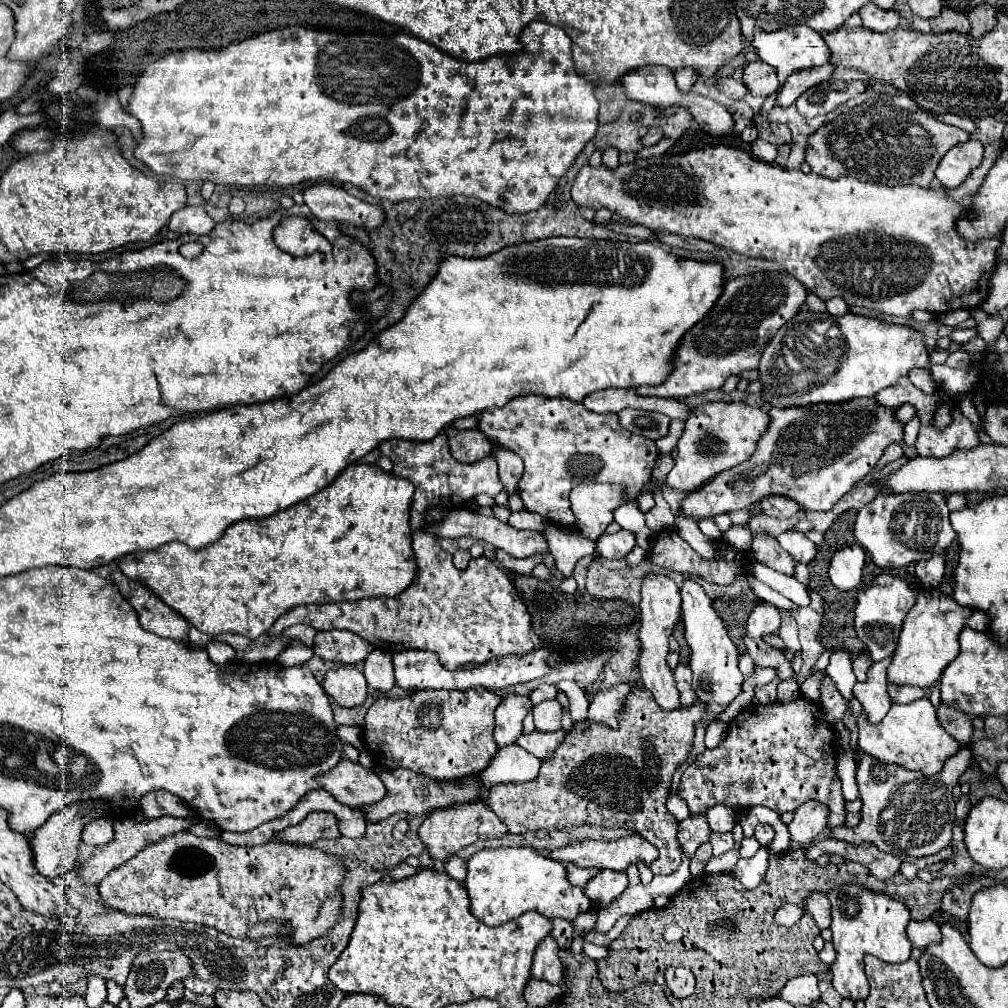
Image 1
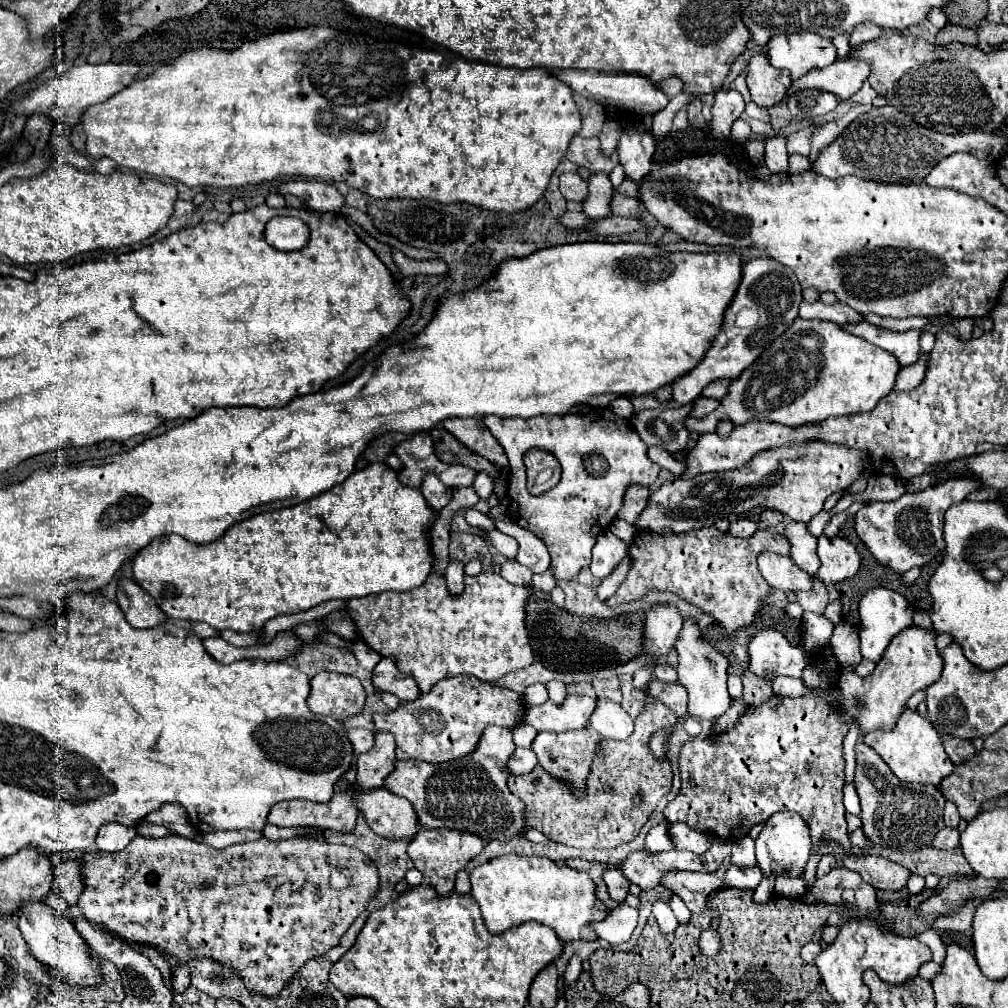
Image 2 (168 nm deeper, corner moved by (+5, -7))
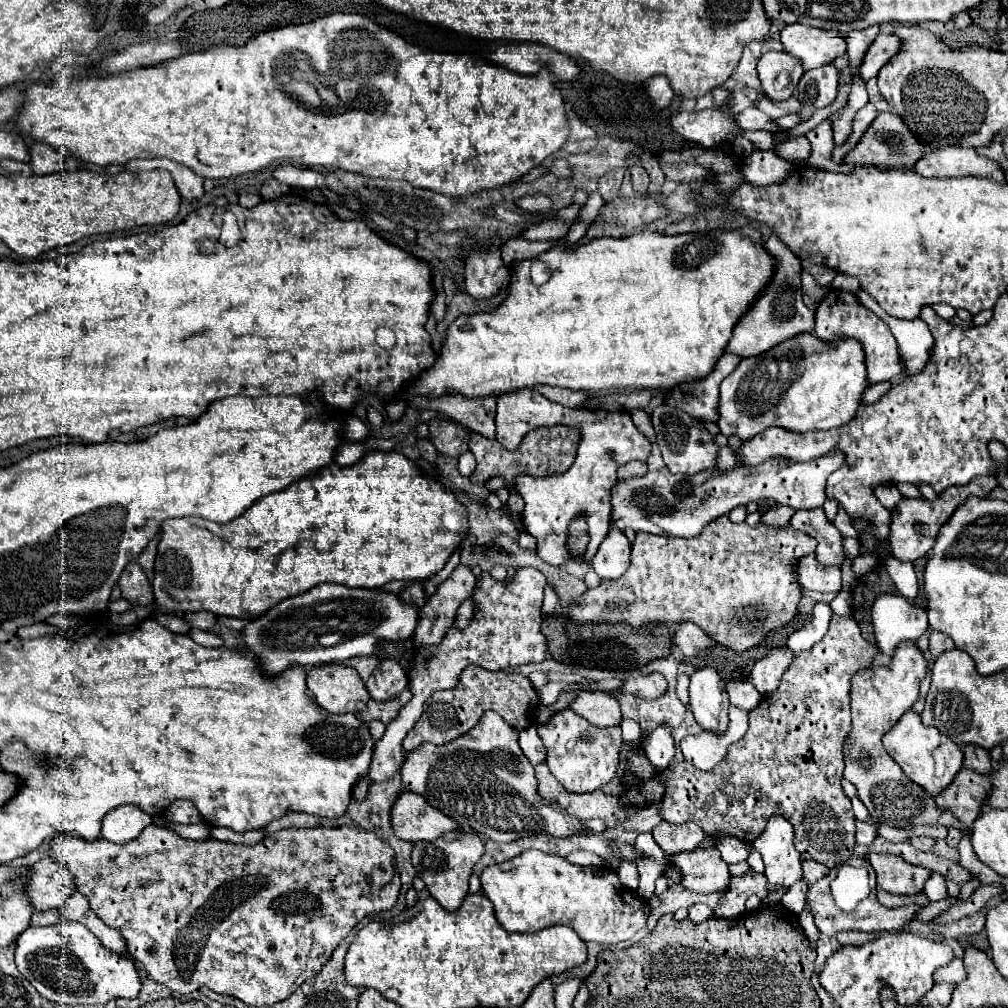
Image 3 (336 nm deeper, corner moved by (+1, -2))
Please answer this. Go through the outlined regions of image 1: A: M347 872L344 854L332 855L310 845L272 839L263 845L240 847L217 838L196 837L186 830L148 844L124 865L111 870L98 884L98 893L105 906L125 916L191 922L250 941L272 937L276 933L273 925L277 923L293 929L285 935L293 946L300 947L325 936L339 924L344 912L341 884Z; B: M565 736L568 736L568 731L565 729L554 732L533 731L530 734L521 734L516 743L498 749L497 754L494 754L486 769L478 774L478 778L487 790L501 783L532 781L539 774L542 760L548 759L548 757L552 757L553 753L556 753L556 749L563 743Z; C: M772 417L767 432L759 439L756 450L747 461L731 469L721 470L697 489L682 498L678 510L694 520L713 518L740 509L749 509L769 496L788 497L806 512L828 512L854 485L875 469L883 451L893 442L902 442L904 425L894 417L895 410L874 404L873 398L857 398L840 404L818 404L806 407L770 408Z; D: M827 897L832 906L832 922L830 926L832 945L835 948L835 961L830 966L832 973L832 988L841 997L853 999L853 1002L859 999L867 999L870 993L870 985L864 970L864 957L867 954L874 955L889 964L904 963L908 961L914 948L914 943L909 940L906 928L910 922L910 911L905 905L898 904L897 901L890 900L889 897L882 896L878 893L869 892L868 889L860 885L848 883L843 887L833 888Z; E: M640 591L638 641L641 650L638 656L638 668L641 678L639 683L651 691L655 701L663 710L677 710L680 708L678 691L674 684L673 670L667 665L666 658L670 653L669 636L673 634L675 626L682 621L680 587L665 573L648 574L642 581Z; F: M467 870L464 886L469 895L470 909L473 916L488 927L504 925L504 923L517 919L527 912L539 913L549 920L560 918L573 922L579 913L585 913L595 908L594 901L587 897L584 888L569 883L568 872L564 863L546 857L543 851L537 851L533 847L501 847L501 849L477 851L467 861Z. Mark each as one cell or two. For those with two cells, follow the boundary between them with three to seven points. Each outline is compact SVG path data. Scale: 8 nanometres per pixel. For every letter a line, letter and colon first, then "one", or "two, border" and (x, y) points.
A: one
B: two, border (517, 742), (529, 751), (541, 760)
C: one
D: one
E: one
F: one

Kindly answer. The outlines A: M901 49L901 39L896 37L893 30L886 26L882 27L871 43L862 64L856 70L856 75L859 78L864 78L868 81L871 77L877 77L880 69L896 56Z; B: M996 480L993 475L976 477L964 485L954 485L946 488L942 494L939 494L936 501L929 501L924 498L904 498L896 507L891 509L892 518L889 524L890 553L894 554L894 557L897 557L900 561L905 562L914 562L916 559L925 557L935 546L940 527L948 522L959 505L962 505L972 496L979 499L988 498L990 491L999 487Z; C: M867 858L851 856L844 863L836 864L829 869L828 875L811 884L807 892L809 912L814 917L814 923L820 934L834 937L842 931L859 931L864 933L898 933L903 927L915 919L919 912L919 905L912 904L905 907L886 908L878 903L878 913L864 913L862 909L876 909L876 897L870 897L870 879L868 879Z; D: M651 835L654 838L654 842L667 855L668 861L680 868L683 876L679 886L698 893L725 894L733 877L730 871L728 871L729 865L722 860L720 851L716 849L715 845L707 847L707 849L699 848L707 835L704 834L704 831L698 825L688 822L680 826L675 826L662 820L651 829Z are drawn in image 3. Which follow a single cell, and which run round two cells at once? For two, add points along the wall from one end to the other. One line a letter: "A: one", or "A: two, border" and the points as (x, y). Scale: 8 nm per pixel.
A: one
B: one
C: one
D: two, border (698, 848), (672, 853), (667, 856)

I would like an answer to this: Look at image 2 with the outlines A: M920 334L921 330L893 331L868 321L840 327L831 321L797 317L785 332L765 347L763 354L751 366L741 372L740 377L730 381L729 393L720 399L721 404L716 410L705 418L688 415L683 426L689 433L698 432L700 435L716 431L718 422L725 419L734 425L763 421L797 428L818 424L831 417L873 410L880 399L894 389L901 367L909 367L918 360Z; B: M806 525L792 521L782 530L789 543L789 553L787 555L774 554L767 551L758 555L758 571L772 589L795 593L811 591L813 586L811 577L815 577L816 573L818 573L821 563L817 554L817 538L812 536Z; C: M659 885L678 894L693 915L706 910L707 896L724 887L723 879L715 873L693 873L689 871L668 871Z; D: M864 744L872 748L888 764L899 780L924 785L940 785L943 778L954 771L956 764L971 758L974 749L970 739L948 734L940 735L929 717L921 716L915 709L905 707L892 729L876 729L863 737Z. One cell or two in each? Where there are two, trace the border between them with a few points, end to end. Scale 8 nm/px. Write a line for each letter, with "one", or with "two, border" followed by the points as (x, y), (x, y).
A: two, border (843, 328), (889, 351), (901, 366)
B: two, border (787, 555), (799, 567), (811, 576)
C: one
D: two, border (941, 735), (940, 740), (943, 751), (955, 764)

